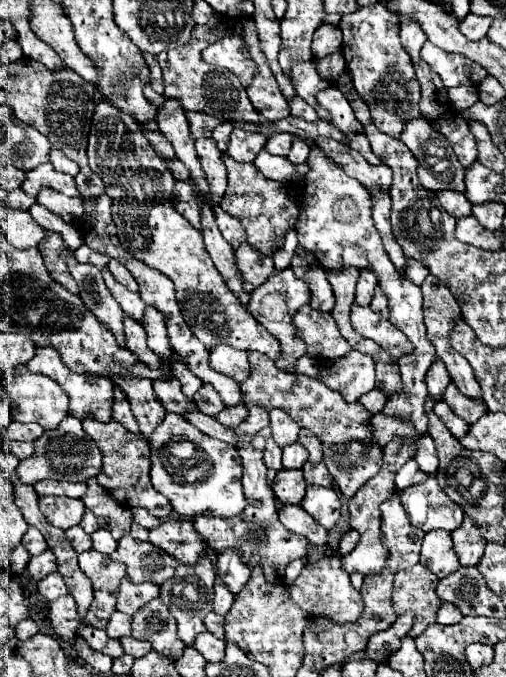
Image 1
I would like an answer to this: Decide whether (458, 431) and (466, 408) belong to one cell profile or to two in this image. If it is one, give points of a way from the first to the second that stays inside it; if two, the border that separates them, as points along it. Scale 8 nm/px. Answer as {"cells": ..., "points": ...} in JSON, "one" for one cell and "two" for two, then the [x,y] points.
{"cells":"two","points":[[442,400],[455,412],[455,415],[458,415],[459,417],[461,417],[461,419],[467,421],[467,423],[470,426]]}

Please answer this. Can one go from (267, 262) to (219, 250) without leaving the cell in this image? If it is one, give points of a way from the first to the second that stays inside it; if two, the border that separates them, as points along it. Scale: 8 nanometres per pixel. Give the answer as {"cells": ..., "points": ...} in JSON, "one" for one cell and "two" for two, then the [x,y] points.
{"cells":"two","points":[[234,250],[235,265],[238,266],[238,276],[240,276],[240,278],[242,278],[243,280],[243,289],[246,289],[251,294]]}

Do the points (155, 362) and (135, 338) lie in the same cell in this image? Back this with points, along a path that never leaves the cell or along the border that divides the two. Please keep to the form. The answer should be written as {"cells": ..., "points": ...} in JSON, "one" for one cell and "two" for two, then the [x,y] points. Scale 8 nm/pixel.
{"cells":"one","points":[[140,353]]}

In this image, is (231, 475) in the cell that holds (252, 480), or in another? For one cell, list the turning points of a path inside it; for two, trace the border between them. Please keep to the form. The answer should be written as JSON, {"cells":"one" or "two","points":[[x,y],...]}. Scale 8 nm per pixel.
{"cells":"two","points":[[234,517],[239,516],[239,513],[242,513],[246,507],[244,489],[241,483],[243,468],[241,458],[234,444]]}

